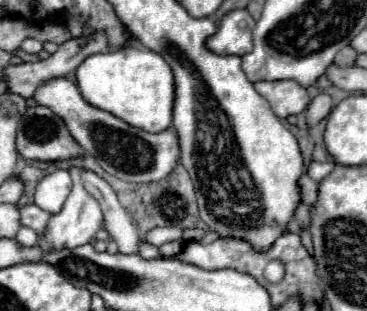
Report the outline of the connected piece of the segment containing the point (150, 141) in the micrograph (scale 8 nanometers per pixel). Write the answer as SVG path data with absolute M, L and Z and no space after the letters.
M58 77L40 83L34 93L34 99L38 105L52 109L56 115L60 115L60 119L64 119L70 135L78 141L78 145L86 149L96 159L96 163L110 175L116 175L124 181L150 183L150 181L164 179L178 163L180 147L178 147L176 133L172 129L162 133L148 133L136 129L124 123L122 119L114 117L112 113L90 105L82 97L78 85L70 79Z

